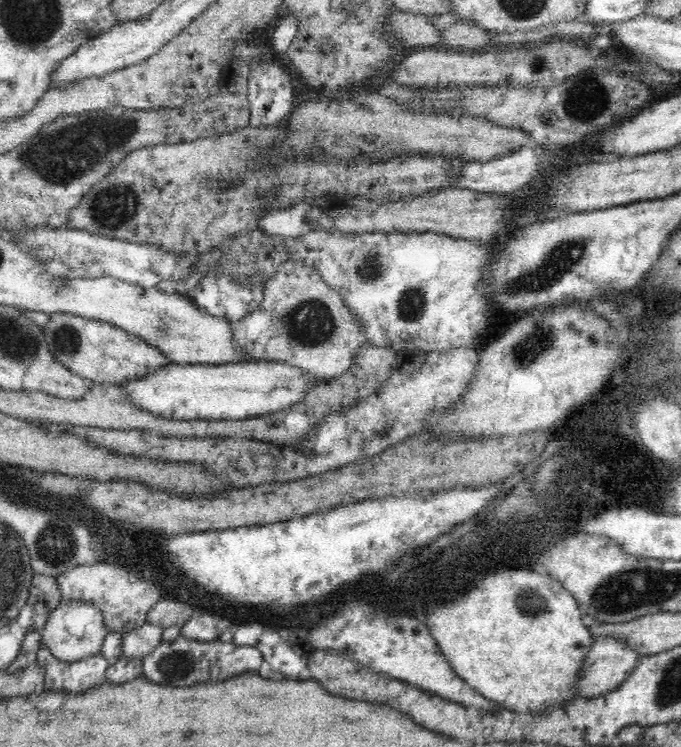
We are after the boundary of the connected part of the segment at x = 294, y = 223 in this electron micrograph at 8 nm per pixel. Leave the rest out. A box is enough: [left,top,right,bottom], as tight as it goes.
[258,201,310,237]

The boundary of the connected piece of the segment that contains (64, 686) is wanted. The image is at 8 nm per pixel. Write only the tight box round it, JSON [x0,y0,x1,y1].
[36,646,110,692]

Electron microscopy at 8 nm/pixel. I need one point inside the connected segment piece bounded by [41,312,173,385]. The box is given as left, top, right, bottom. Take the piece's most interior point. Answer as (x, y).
(96, 350)

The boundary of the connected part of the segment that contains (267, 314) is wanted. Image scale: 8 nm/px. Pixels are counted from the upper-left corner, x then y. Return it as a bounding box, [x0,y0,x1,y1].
[233,260,368,380]

